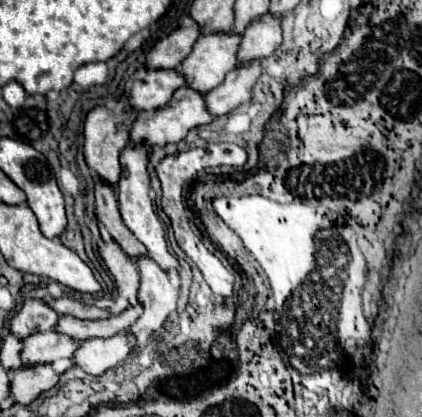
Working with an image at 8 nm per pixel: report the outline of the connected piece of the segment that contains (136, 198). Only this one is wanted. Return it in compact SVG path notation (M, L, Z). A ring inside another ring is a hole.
M130 148L122 150L122 184L118 184L118 208L122 214L124 224L128 226L128 230L146 246L148 256L166 272L170 270L180 270L180 262L176 260L176 256L172 256L168 252L168 244L166 244L166 236L164 236L164 226L160 222L160 218L154 214L152 202L150 202L150 176L148 176L148 156L142 156L142 152L130 152Z

